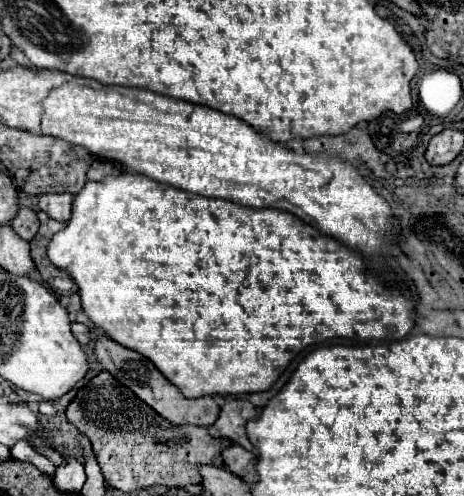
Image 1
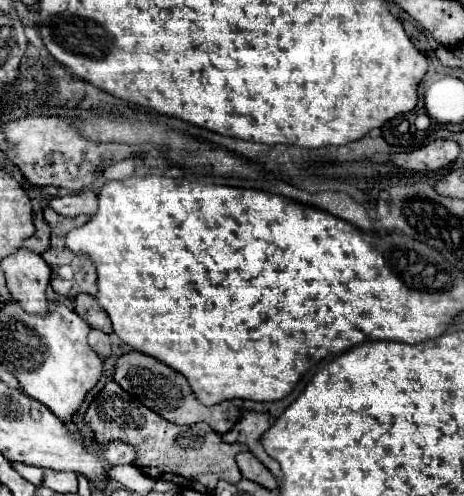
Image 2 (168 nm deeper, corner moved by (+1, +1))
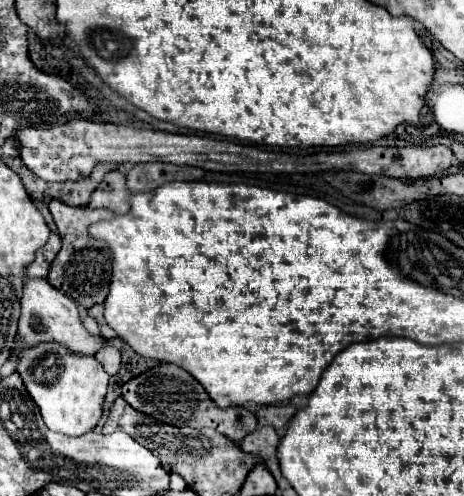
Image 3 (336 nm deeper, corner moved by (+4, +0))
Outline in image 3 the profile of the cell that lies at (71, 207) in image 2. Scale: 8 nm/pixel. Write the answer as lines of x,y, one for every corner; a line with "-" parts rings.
110,171
100,187
90,195
90,203
86,207
124,213
128,211
128,197
130,193
126,189
126,177
118,171

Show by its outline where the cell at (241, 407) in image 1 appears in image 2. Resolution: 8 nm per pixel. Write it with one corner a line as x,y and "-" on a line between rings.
245,412
243,418
237,422
237,426
233,430
229,430
227,434
223,434
223,438
229,444
233,444
233,442
245,444
277,476
277,480
281,480
283,474
281,474
279,464
263,450
263,444
261,444
261,434
265,434
269,428
271,428
271,418
267,414

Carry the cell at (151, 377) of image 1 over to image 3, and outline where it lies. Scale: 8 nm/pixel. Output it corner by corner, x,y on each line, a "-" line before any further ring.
160,363
148,371
132,377
130,381
126,381
122,385
122,397
134,409
158,419
160,423
168,423
168,425
176,425
176,427
194,427
194,429
212,427
218,433
232,439
234,443
238,443
240,439
244,439
248,433
252,433
258,427
256,415
252,411
248,411
244,407
226,407
226,409
216,407
210,401
204,387
192,375
188,375
188,371
184,371
172,363

